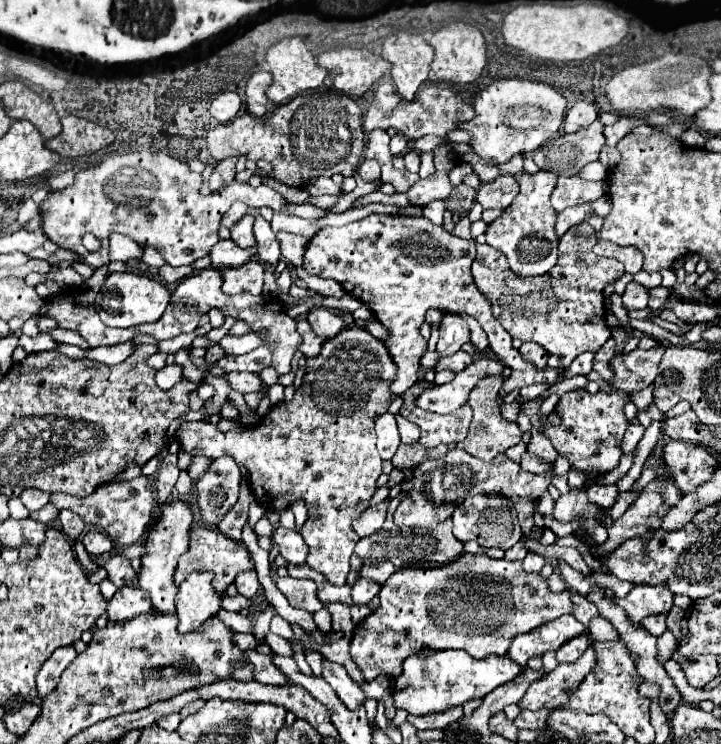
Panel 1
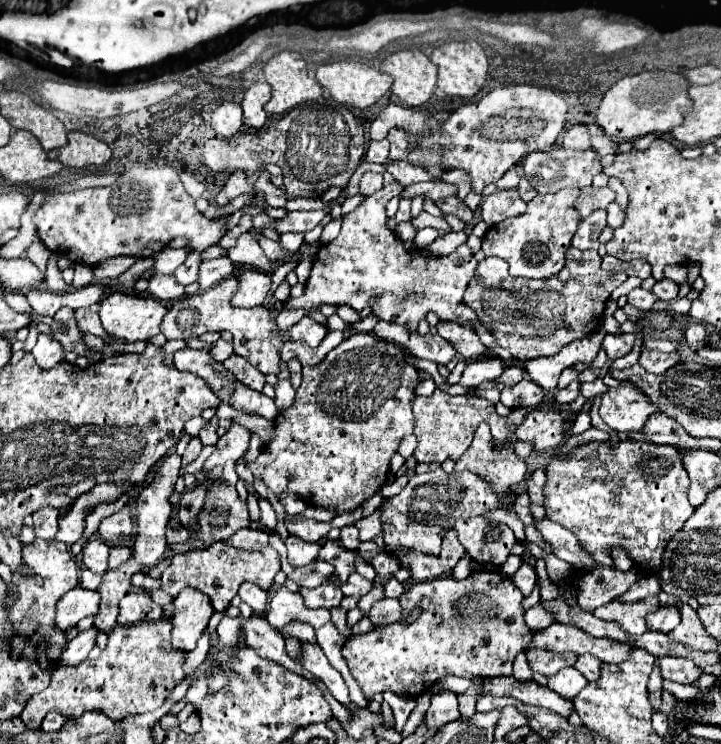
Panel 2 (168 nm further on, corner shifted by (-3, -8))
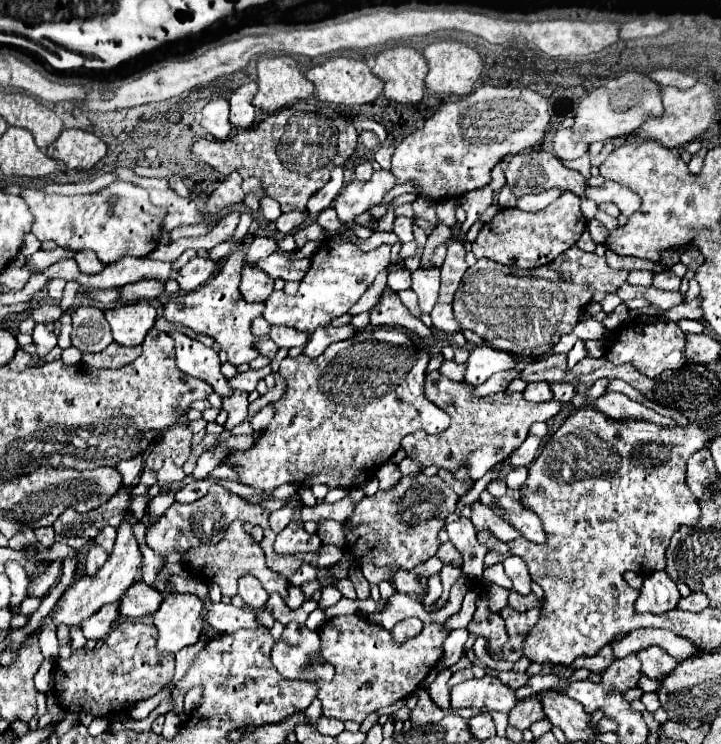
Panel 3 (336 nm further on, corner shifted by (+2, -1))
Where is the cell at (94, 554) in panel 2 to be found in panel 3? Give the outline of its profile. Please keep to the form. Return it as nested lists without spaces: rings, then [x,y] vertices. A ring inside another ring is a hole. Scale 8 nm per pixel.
[[[90,541],[90,547],[86,551],[86,561],[84,561],[84,567],[86,567],[86,573],[92,575],[96,573],[96,569],[100,569],[100,565],[104,565],[104,561],[108,559],[108,553],[96,545],[94,541]]]

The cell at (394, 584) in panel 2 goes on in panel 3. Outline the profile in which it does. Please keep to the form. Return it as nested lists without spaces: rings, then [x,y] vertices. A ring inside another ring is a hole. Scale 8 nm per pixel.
[[[400,571],[400,573],[396,573],[392,583],[394,583],[396,591],[406,593],[410,597],[422,597],[426,593],[426,589],[418,583],[416,573],[412,573],[412,571]]]

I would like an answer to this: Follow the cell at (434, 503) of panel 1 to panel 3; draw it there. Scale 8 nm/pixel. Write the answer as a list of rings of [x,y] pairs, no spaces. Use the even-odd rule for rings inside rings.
[[[422,473],[414,475],[414,477],[402,477],[392,489],[388,491],[378,491],[376,495],[364,497],[352,517],[346,521],[344,525],[344,533],[346,533],[346,549],[356,557],[358,563],[374,563],[376,567],[396,567],[396,569],[414,569],[416,565],[428,561],[430,557],[436,555],[438,549],[438,531],[444,527],[446,517],[450,513],[454,513],[456,505],[458,505],[460,497],[438,477],[426,477]]]

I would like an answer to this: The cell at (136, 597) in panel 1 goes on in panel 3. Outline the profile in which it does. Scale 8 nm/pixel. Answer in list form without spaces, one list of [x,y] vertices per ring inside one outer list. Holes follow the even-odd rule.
[[[138,581],[120,599],[120,615],[130,619],[142,619],[146,615],[152,615],[160,607],[160,603],[162,603],[162,593]]]

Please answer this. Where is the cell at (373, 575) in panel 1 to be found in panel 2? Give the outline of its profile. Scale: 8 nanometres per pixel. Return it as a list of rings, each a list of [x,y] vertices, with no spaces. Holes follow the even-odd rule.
[[[351,572],[347,584],[341,584],[335,576],[329,576],[329,582],[337,584],[337,586],[343,590],[345,596],[365,596],[365,594],[371,590],[371,586],[373,586],[373,582],[365,580],[359,572]]]

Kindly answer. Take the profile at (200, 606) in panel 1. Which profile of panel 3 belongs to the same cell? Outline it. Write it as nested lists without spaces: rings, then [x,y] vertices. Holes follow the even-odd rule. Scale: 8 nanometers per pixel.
[[[168,593],[152,621],[158,627],[160,653],[176,653],[186,645],[194,645],[206,625],[202,601],[192,593]]]

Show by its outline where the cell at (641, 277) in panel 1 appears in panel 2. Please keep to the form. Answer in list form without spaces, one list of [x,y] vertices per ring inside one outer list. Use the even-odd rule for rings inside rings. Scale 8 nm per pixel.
[[[663,278],[653,286],[653,294],[659,300],[673,300],[673,298],[677,298],[677,292],[679,292],[679,286],[669,278]]]

